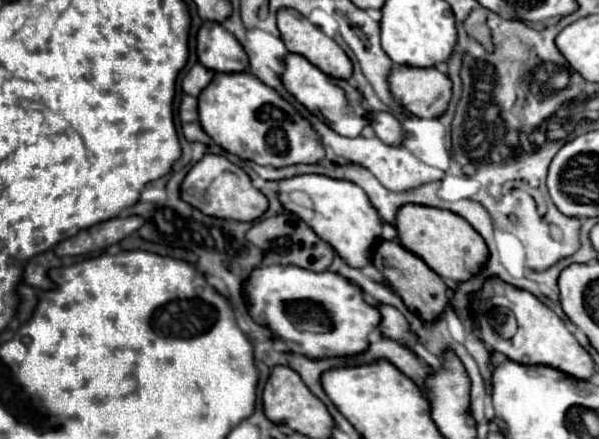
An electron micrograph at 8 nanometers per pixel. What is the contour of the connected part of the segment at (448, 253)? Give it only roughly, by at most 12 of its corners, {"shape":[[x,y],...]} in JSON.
{"shape":[[406,204],[398,242],[436,274],[468,282],[484,238],[454,212]]}

